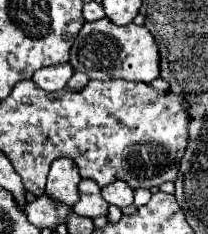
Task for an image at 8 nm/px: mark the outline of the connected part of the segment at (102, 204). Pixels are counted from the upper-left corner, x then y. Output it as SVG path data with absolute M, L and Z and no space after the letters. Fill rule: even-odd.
M81 180L81 184L79 184L79 196L81 196L81 198L79 198L77 206L73 206L73 210L75 210L79 216L87 216L87 218L107 216L109 204L103 200L101 188L97 186L97 182Z

